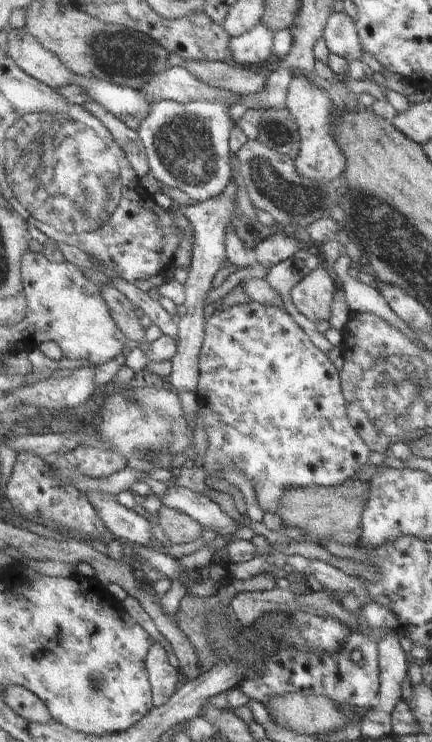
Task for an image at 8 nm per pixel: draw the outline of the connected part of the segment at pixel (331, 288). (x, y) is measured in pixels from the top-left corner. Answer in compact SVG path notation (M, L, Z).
M322 265L293 288L292 302L298 312L314 324L320 320L327 321L331 316L336 286L337 280L331 270Z

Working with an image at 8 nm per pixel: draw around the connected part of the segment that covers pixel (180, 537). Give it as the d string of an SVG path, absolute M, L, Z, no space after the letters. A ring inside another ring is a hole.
M164 505L157 513L156 519L165 538L172 544L196 543L197 538L201 536L201 530L203 530L201 528L203 526L191 516Z

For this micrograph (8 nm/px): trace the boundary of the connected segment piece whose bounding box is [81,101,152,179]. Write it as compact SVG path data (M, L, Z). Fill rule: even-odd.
M89 101L81 106L90 114L93 114L95 118L99 118L111 130L113 138L117 140L117 144L123 148L123 152L128 156L129 163L132 164L137 177L139 179L146 178L147 174L152 172L152 169L150 168L145 144L141 141L139 134L94 101Z

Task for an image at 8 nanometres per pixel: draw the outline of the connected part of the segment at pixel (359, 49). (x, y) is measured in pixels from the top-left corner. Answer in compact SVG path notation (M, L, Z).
M334 11L325 26L324 40L329 52L343 58L348 64L363 60L364 47L362 46L360 32L356 24L357 22L355 23L349 18L349 14Z

